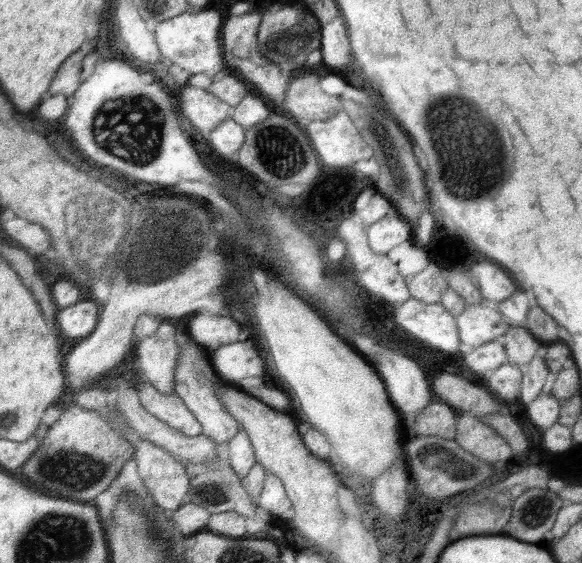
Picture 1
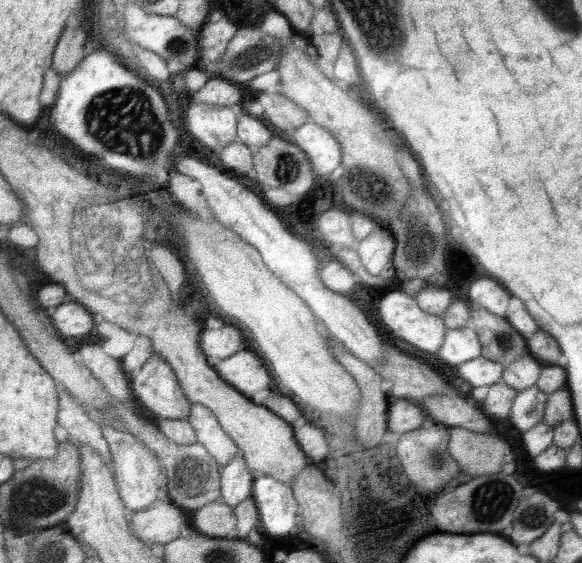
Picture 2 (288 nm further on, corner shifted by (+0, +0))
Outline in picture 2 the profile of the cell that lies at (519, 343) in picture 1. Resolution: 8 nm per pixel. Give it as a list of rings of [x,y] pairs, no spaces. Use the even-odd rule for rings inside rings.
[[[525,352],[515,362],[505,366],[505,370],[501,374],[501,382],[505,382],[507,386],[513,386],[517,392],[521,392],[521,390],[537,384],[541,370],[543,370],[543,364],[539,360],[535,360],[529,352]]]

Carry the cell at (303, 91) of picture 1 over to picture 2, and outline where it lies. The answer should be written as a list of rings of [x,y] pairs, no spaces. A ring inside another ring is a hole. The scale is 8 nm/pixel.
[[[261,92],[259,98],[255,100],[255,108],[259,108],[259,112],[263,110],[263,116],[275,128],[281,128],[281,132],[287,132],[287,134],[291,132],[291,128],[297,130],[301,124],[309,120],[307,112],[303,112],[303,108],[293,104],[293,100],[285,98],[281,92],[275,92],[275,94]]]

